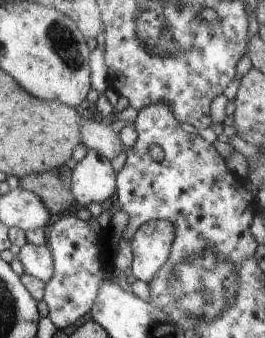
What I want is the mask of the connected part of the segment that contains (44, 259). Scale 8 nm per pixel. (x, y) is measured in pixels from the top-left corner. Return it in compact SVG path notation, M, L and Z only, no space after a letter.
M26 243L20 249L17 258L22 262L26 274L42 280L45 284L52 279L53 259L48 246L37 247Z

